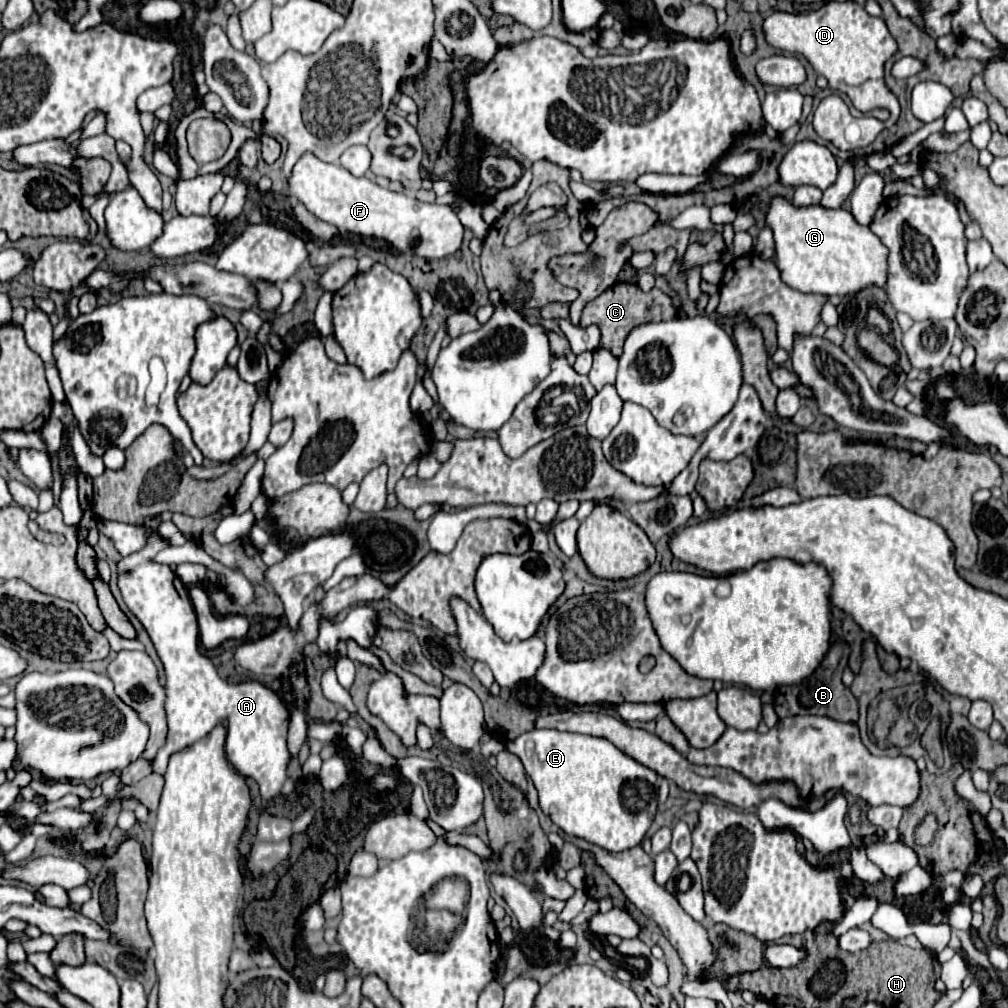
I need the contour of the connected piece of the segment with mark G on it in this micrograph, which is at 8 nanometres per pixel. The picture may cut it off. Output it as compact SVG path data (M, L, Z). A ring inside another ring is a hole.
M774 198L768 208L768 226L774 232L776 256L782 280L804 294L846 296L870 286L886 288L888 248L868 226L856 222L852 212L824 206L796 208L784 198Z

